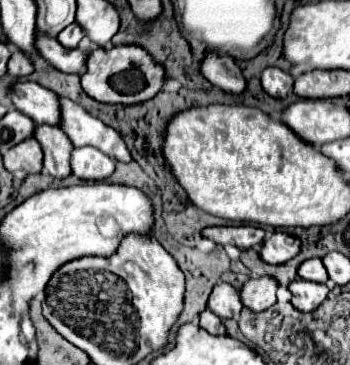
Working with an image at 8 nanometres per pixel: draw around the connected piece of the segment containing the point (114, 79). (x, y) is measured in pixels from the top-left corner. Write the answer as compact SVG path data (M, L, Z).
M120 45L110 51L94 49L86 63L86 73L82 75L84 91L102 103L134 105L152 99L164 85L164 67L152 59L152 55L138 45Z

